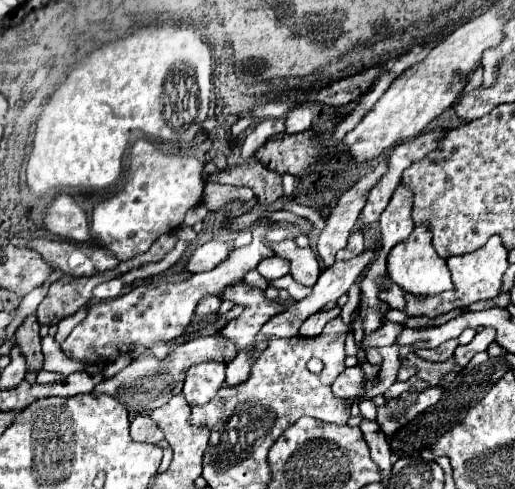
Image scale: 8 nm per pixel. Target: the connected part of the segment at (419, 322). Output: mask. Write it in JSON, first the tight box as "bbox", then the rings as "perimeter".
{"bbox":[402,309,464,328],"perimeter":[[[454,309],[447,313],[446,315],[441,315],[440,317],[436,317],[434,319],[426,319],[424,317],[420,318],[409,318],[406,321],[402,322],[402,324],[406,328],[424,328],[424,327],[436,327],[440,326],[450,319],[453,319],[464,312],[464,309]]]}

